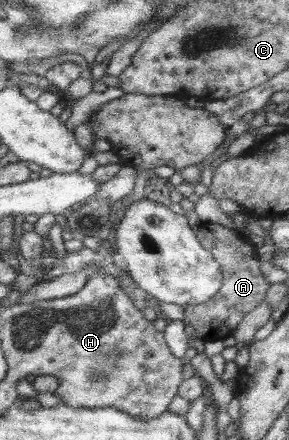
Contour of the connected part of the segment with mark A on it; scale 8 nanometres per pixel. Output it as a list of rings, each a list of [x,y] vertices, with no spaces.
[[[201,221],[196,230],[196,239],[213,260],[220,266],[222,284],[218,292],[202,304],[182,306],[183,323],[192,325],[201,340],[224,339],[229,336],[241,318],[264,300],[270,282],[259,272],[259,261],[263,257],[260,249],[254,248],[246,236],[224,226]]]

